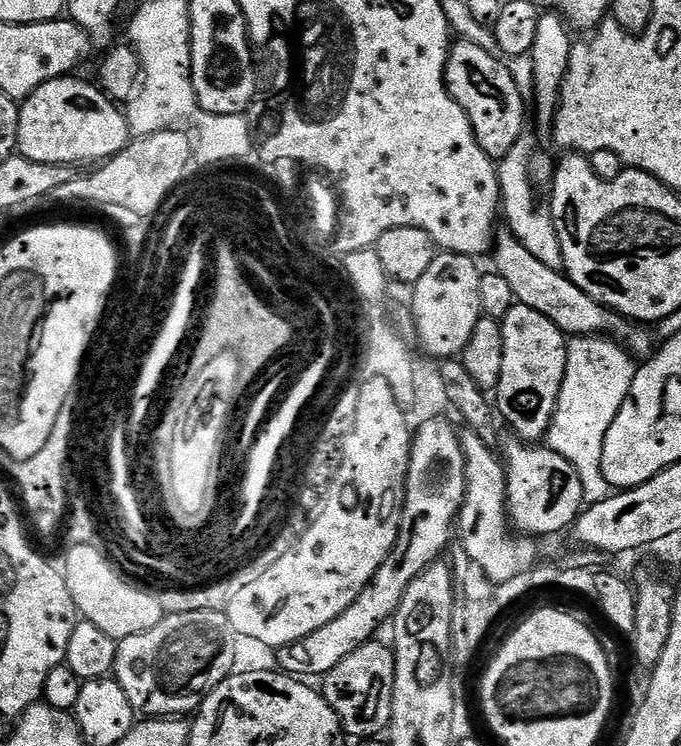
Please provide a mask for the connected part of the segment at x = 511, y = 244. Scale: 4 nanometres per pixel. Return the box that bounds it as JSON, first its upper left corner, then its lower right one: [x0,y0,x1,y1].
[494,230,654,358]

